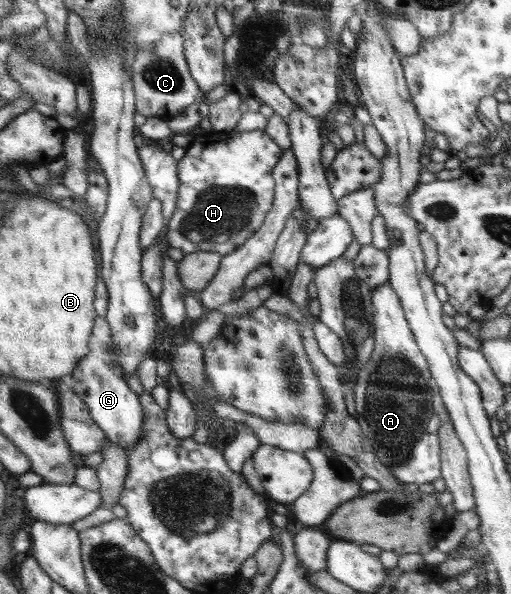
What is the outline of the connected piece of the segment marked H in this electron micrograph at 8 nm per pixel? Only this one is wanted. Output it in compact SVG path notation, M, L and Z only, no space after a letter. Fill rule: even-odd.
M224 130L222 132L198 135L186 149L182 159L177 161L180 182L176 198L176 212L166 222L167 241L170 247L188 253L214 251L222 256L238 250L248 239L260 230L275 196L275 181L272 168L283 154L282 148L265 131Z

